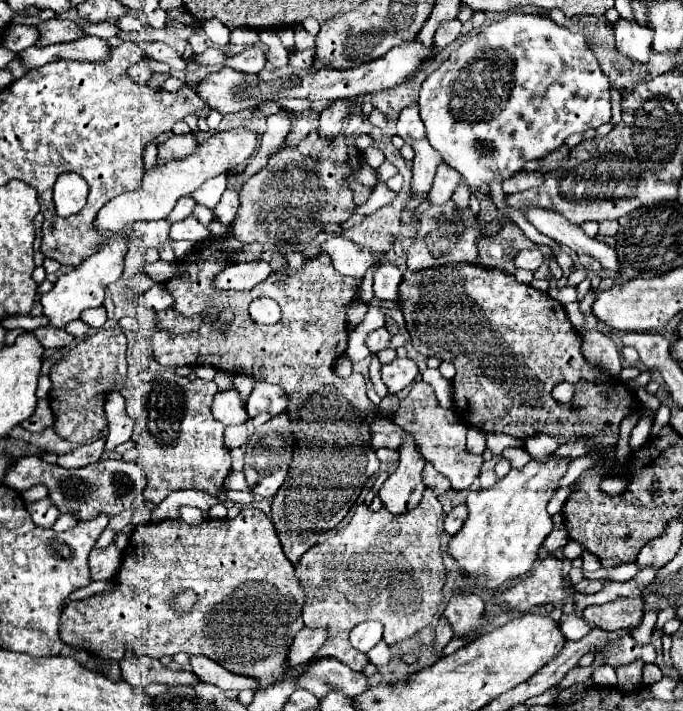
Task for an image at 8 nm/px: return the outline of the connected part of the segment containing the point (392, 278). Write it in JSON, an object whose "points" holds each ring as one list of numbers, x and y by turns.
{"points":[[377,263,375,265,375,277,373,277,373,291,379,299,397,301,399,299,399,283,401,283,401,271,393,263]]}

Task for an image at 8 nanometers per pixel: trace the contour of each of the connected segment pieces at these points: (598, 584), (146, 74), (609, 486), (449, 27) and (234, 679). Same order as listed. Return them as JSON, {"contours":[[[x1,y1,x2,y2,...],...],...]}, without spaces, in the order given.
{"contours":[[[583,579,581,583,575,585,575,589,581,591,581,593,597,593,601,587,605,587,605,583,611,583,611,581,609,581,609,579,597,579,597,581]],[[141,59,139,63,133,64,129,67,129,75,133,75,133,79,137,79,137,83,147,83,153,75,153,71,149,67,149,61]],[[605,477,601,481,601,491,605,491,607,495,619,495,621,491,625,491,625,477]],[[449,19,449,21,441,23,439,29,437,29,437,33,435,33,435,47,443,49,445,45,453,43,459,37,461,27,463,27,463,23,459,19]],[[193,655,191,657,191,669,193,673,203,681,203,683,213,683,221,689,235,689,235,691,241,691,241,689,255,689,257,687,257,681,251,679,251,677,243,677,243,675,235,675,227,669,223,669,221,665,217,665,215,661,207,659,207,657,201,657,201,655]]]}

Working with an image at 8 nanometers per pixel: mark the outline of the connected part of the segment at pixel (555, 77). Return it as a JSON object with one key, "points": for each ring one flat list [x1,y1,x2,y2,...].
{"points":[[513,13,497,23,491,23,487,27,481,29,481,33,473,35,471,39,467,39,463,45,459,45,457,49,451,51,449,59,445,59,441,63,441,67,437,71,433,71,421,85,421,97,419,97,419,113,421,119,425,123,427,129,427,137,429,143,441,153,443,161,449,163,453,169,457,169,463,177,463,181,469,187,483,187,483,185,491,185,491,183,503,183,505,179,513,177,517,171,521,171,525,167,527,161,531,159,539,159,545,157,547,153,555,151,571,133,583,133,591,127,599,127,603,123,607,123,611,119,611,95,609,95,609,79,607,75,601,71,597,59,593,57,591,49,585,43,584,35,581,33,571,33,567,27,557,25,553,19,549,19,547,15,525,15,525,13]]}

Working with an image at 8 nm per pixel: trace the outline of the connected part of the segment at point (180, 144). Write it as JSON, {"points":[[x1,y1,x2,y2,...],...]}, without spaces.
{"points":[[193,133,171,135,165,143,159,145,159,159,161,161,167,161,171,157,181,159,181,157,191,155,195,151,195,147,197,147,197,139]]}

